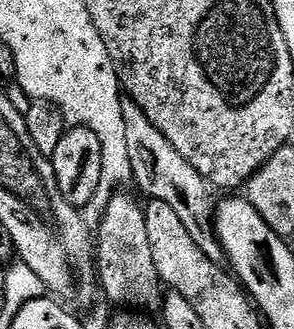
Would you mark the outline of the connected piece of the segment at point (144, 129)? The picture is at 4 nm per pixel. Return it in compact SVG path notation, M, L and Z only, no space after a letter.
M122 96L120 107L123 112L125 143L125 159L128 159L131 171L136 183L148 198L163 200L168 203L179 217L181 225L184 225L187 233L196 241L197 247L207 255L209 260L222 266L226 262L225 252L222 245L214 234L213 215L215 201L211 199L211 187L205 177L188 163L187 159L172 147L170 140L154 124L147 119L133 98Z

